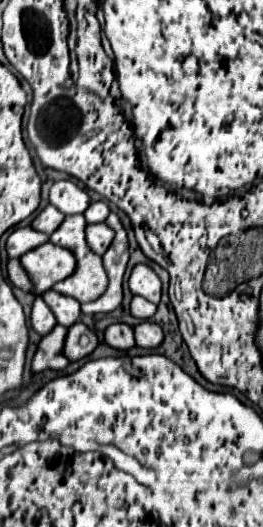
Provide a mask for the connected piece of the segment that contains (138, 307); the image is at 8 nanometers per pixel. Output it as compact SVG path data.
M133 296L131 300L131 316L139 318L139 320L149 320L155 314L157 306L149 300L145 300L143 296Z

